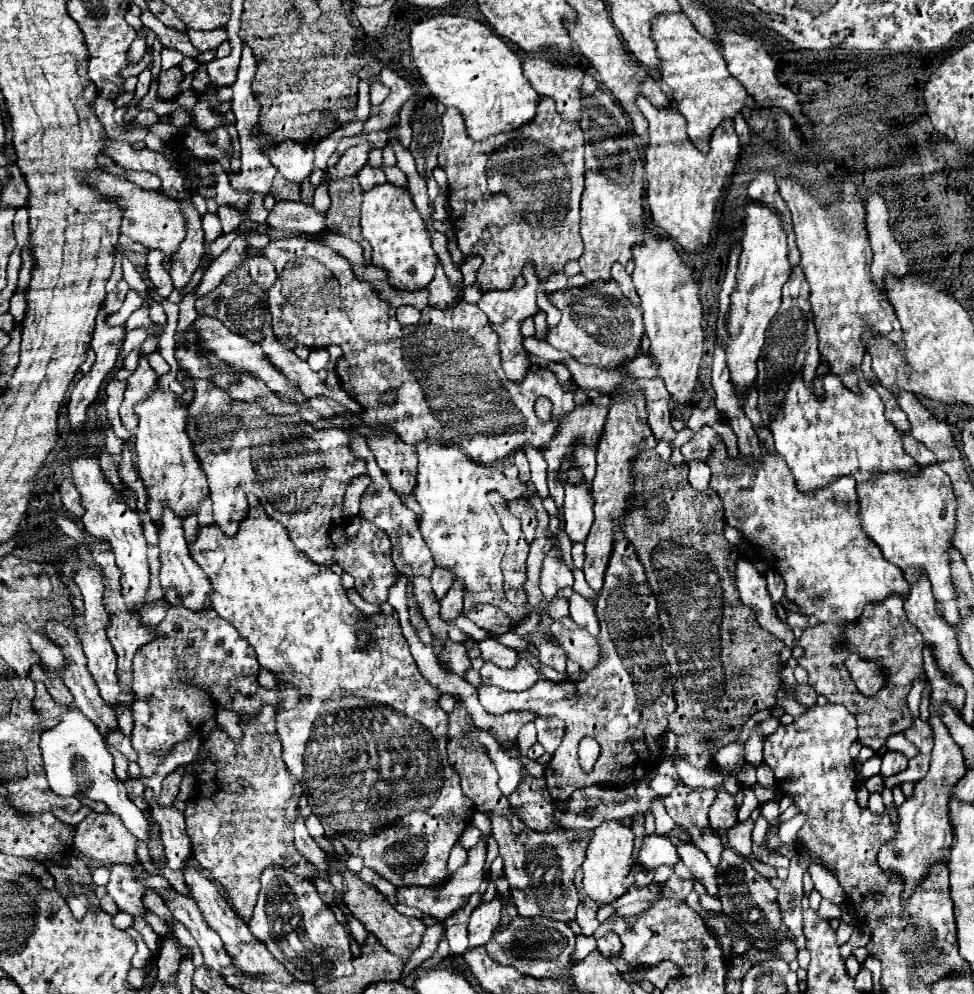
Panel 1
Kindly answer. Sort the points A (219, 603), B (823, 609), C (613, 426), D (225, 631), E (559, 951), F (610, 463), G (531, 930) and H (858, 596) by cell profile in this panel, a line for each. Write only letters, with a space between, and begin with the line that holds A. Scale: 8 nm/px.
A
B H
C F
D
E G

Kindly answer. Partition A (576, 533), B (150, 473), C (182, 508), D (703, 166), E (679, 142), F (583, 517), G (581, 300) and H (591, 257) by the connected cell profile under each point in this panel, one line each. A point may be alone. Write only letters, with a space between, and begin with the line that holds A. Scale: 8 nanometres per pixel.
A F
B C
D E
G
H

